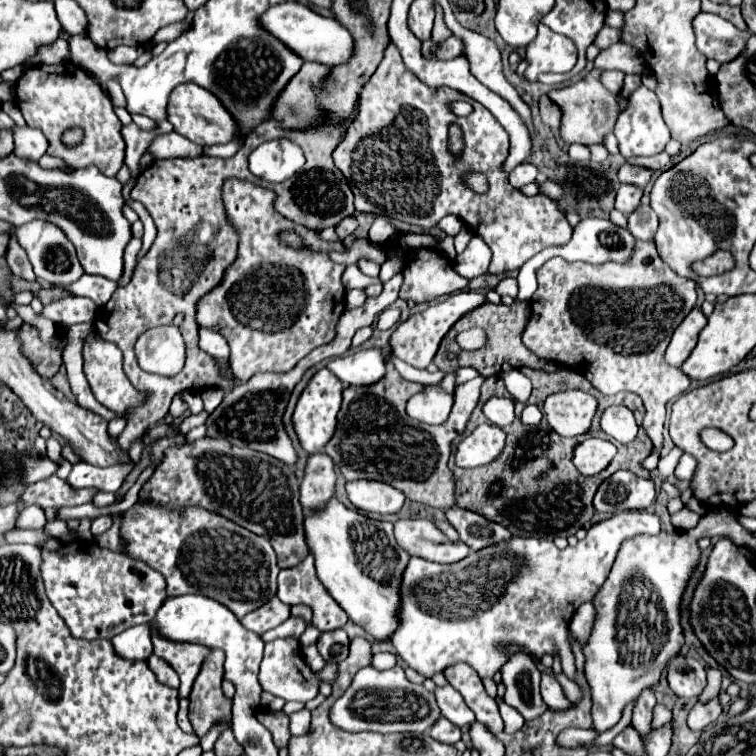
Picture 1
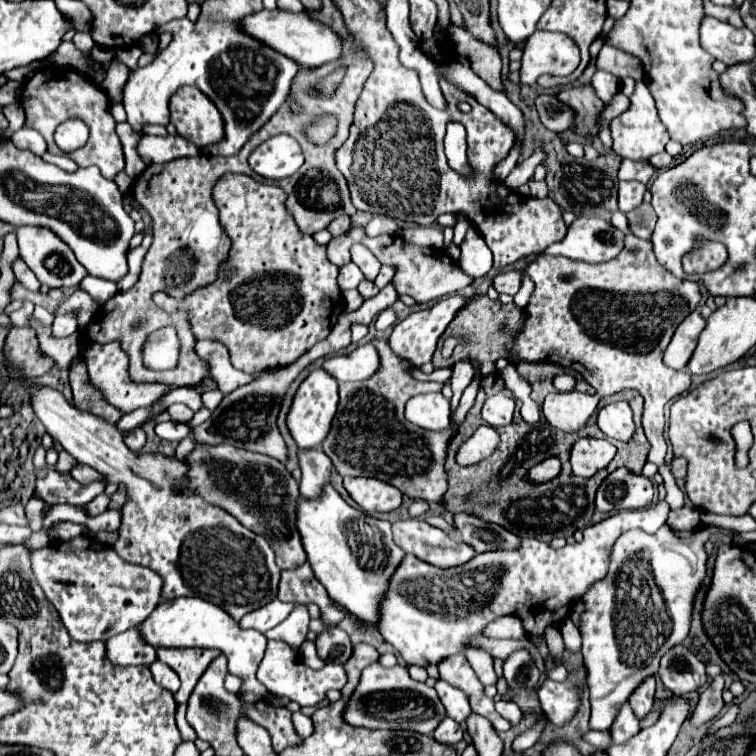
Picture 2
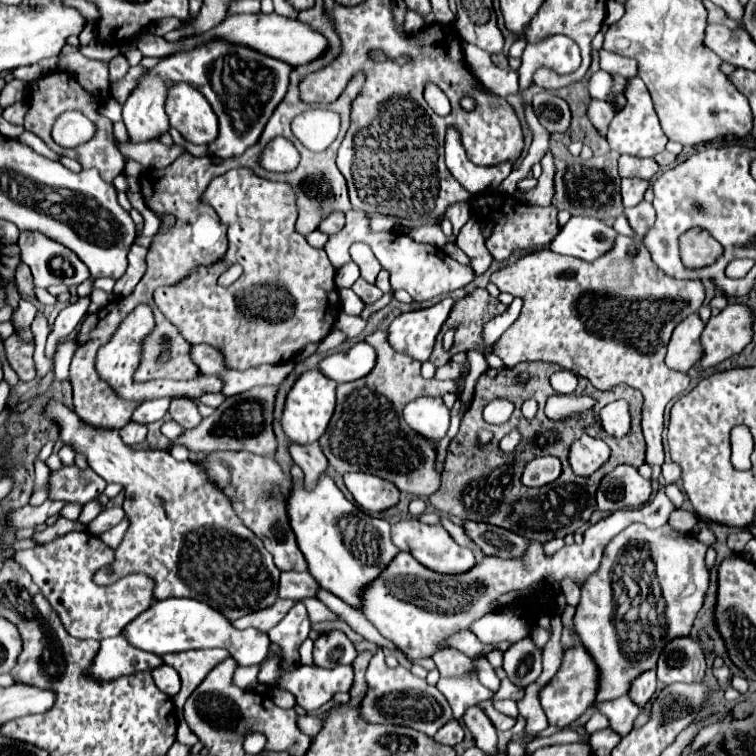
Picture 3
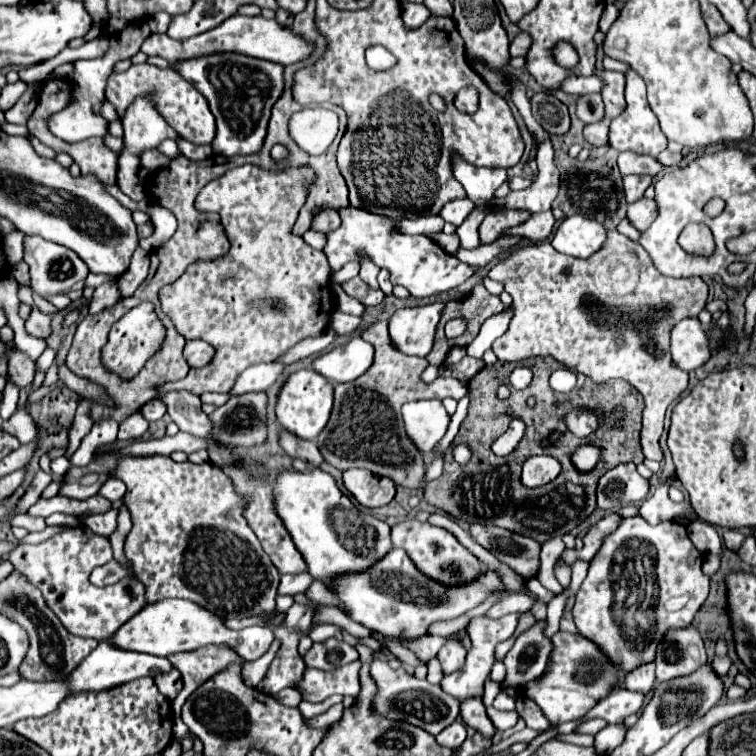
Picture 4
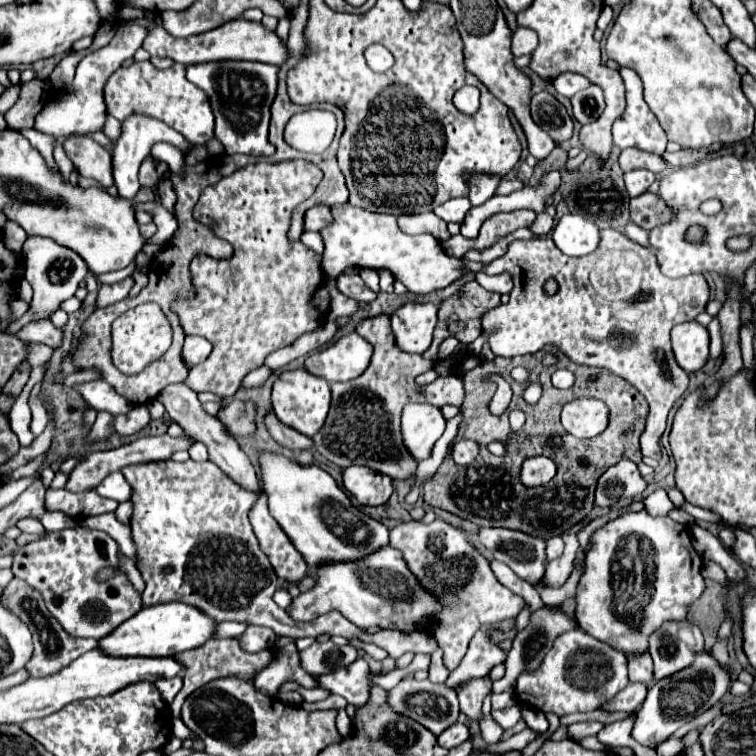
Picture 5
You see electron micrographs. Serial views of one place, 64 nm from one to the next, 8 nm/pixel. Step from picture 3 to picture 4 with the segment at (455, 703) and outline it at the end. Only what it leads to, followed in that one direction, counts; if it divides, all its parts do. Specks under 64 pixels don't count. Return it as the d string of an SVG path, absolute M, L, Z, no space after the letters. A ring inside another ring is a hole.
M493 595L484 603L480 604L480 606L477 606L470 611L470 613L475 615L470 622L468 622L466 628L468 628L468 636L472 638L472 650L470 650L468 656L466 656L466 664L464 664L462 672L454 672L454 674L450 674L450 676L444 676L442 682L440 682L442 690L448 692L450 696L454 696L458 702L464 702L464 700L476 698L476 696L482 698L482 694L484 694L484 680L486 680L486 676L490 674L492 664L496 662L496 660L494 660L495 647L500 640L512 637L516 626L518 625L520 617L520 614L518 613L509 614L499 619L486 617L486 613L491 607L491 599L502 599L502 595Z

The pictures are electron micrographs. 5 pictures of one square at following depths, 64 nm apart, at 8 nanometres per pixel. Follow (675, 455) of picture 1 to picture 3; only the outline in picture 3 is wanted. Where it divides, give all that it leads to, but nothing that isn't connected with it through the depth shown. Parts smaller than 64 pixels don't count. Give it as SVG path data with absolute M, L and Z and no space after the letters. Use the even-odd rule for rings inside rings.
M666 484L666 486L664 486L664 492L666 492L668 500L670 500L676 508L682 506L682 502L684 502L684 494L682 494L682 490L680 490L676 484Z

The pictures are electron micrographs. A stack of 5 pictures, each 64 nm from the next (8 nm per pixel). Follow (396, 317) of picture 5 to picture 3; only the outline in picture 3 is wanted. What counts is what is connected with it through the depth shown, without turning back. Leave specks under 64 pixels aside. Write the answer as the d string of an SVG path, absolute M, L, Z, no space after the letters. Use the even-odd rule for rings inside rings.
M444 298L442 302L430 308L400 314L388 326L390 346L400 354L406 354L418 362L426 362L432 354L436 336L442 324L446 322L452 306L454 300Z

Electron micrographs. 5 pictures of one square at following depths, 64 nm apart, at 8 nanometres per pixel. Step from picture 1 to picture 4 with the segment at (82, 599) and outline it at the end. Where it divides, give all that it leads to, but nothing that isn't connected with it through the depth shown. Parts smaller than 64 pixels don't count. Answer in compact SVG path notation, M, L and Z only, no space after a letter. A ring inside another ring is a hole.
M86 526L68 528L36 546L18 544L18 548L10 552L10 562L14 564L14 568L22 572L36 588L40 588L46 604L60 618L64 628L74 636L94 638L94 640L112 638L114 632L124 622L128 622L148 604L146 588L142 582L136 582L136 578L124 578L104 588L90 584L88 578L92 568L102 566L110 560L112 560L112 546L108 538L90 532L90 528Z

